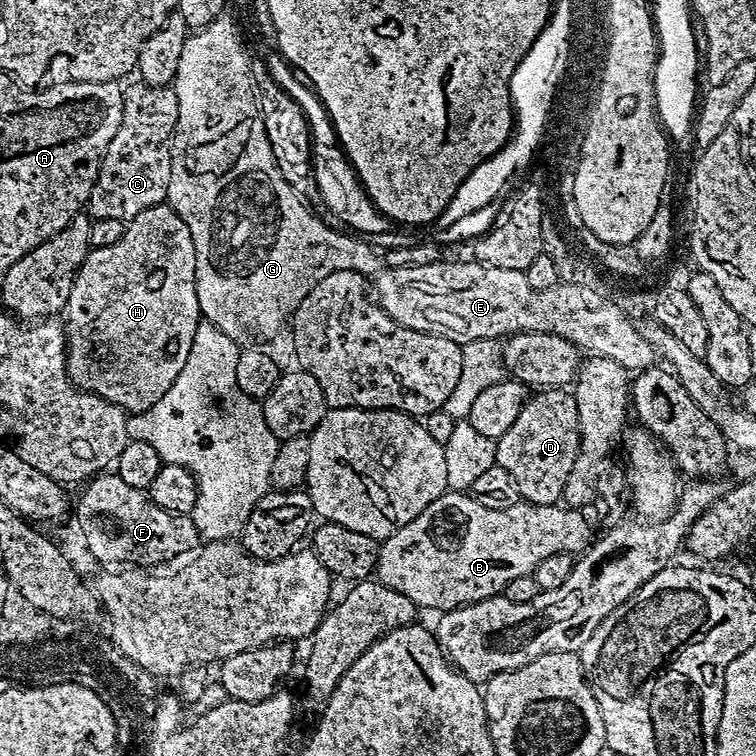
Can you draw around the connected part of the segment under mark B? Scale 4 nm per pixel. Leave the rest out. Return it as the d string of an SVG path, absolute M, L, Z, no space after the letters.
M449 490L430 502L430 506L426 506L418 518L406 522L406 526L383 540L374 576L376 580L410 598L417 609L436 608L437 613L449 612L458 606L501 595L510 578L533 575L538 562L542 562L542 558L550 558L550 554L583 553L593 539L592 528L584 514L560 502L552 505L519 502L509 509L494 510L479 505L471 494Z

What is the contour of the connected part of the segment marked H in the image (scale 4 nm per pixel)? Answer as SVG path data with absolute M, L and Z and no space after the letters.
M167 202L158 206L150 206L150 210L142 210L142 214L127 221L122 238L118 238L118 242L114 242L114 246L93 248L88 253L88 257L82 262L82 266L74 278L74 286L70 290L66 309L67 316L68 377L72 379L73 384L82 392L93 392L96 396L114 402L129 414L149 410L150 406L166 394L166 390L170 389L178 374L181 373L182 366L185 365L186 358L190 355L190 346L193 345L195 331L198 330L202 321L198 306L198 290L196 289L196 251L194 250L194 238L190 238L190 226L186 226L186 222L182 222L182 218Z

